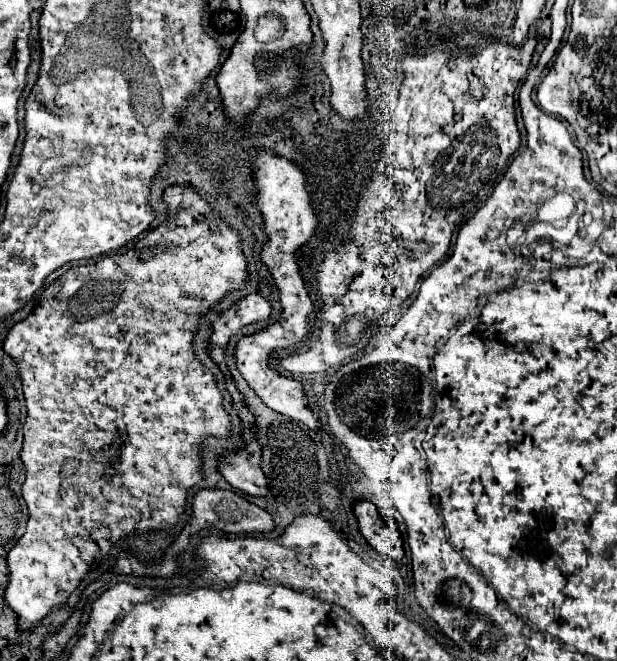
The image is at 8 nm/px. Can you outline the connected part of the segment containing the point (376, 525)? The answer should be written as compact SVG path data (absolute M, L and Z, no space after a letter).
M355 502L353 512L357 516L359 522L359 532L363 534L363 538L381 554L393 558L393 560L401 560L403 558L403 540L397 528L389 526L383 516L379 514L379 510L375 508L375 504L371 502Z

